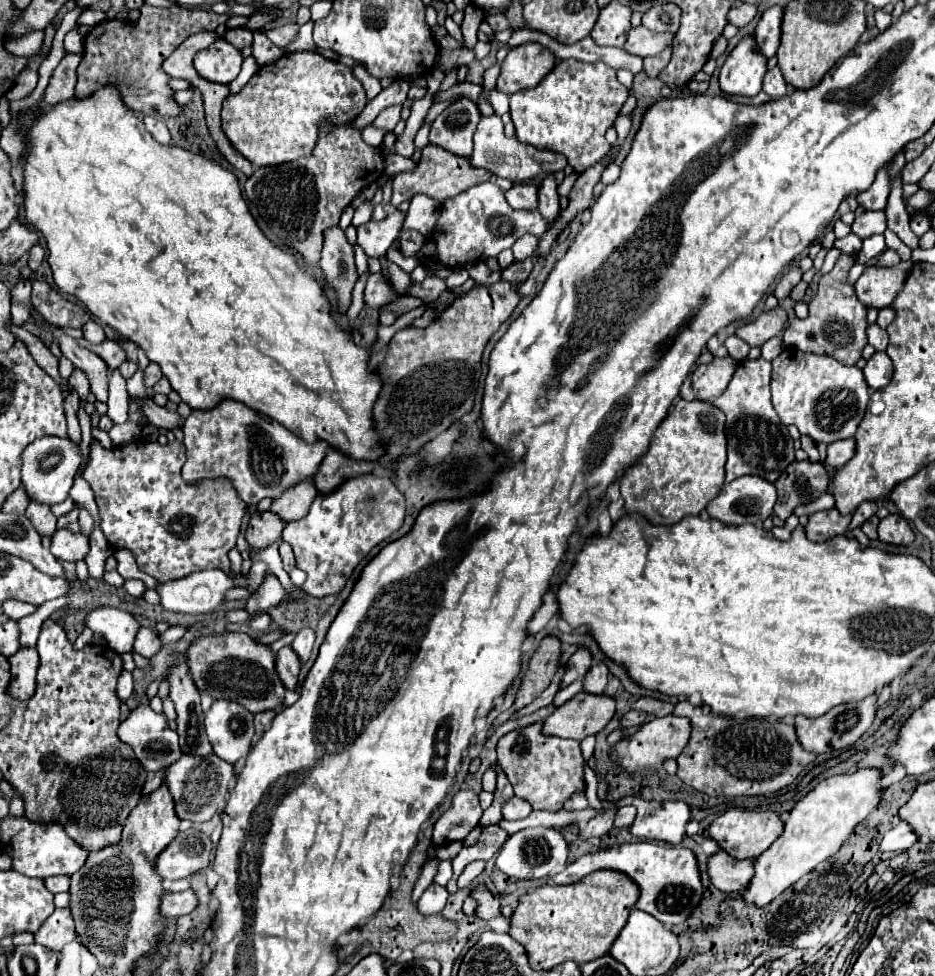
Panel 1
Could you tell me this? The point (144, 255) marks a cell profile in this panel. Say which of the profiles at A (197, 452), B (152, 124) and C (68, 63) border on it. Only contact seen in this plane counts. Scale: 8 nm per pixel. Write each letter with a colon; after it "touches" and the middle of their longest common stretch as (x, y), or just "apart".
A: touches (267, 416)
B: touches (152, 134)
C: touches (61, 101)

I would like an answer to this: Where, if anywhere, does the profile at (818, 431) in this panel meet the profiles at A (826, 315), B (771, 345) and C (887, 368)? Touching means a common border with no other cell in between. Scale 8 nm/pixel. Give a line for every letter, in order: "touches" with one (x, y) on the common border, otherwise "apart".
A: touches (829, 356)
B: touches (778, 354)
C: touches (865, 380)

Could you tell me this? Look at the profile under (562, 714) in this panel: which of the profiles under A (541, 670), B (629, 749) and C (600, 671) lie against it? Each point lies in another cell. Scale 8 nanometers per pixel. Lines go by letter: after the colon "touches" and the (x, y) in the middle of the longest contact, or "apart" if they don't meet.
A: apart
B: apart
C: touches (593, 693)

